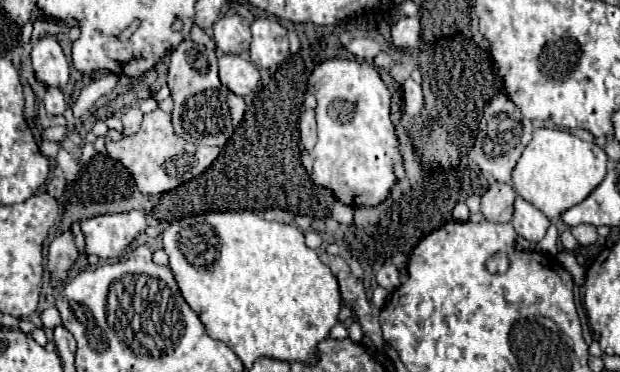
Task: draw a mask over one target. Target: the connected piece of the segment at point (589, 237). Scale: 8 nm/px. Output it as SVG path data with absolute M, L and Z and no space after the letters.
M579 224L575 228L571 228L571 234L577 238L579 244L583 246L589 246L597 240L597 228L591 226L591 224Z

